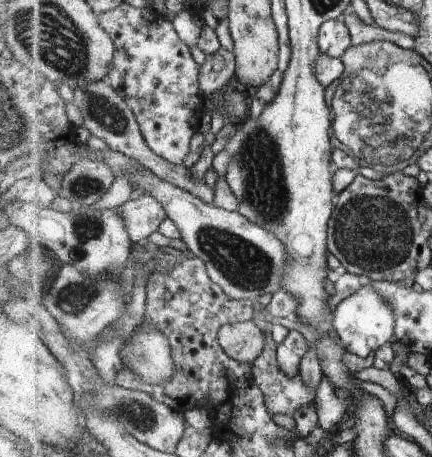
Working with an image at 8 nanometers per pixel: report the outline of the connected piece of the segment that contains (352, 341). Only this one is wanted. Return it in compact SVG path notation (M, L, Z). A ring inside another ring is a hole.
M367 283L354 295L346 298L333 312L334 327L340 340L349 352L366 357L394 342L396 336L396 314L394 308L378 293L373 285Z

